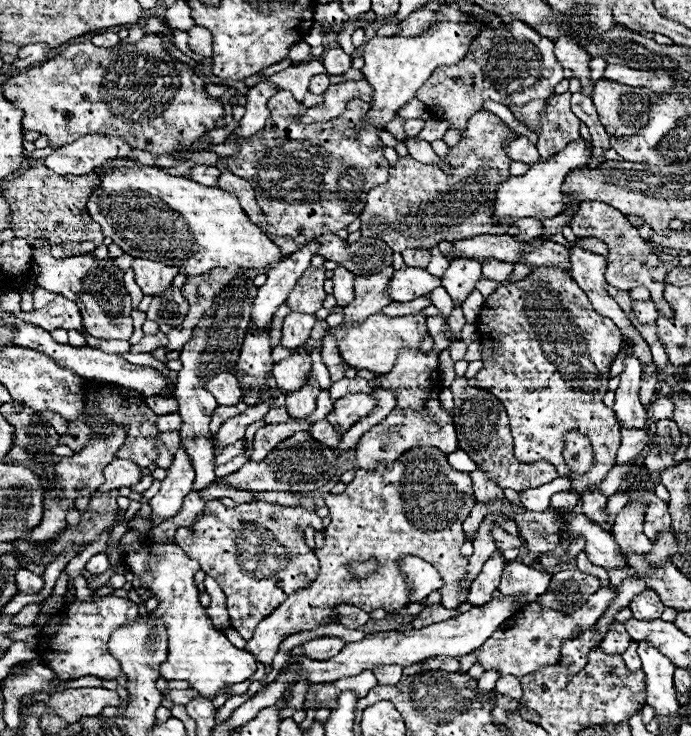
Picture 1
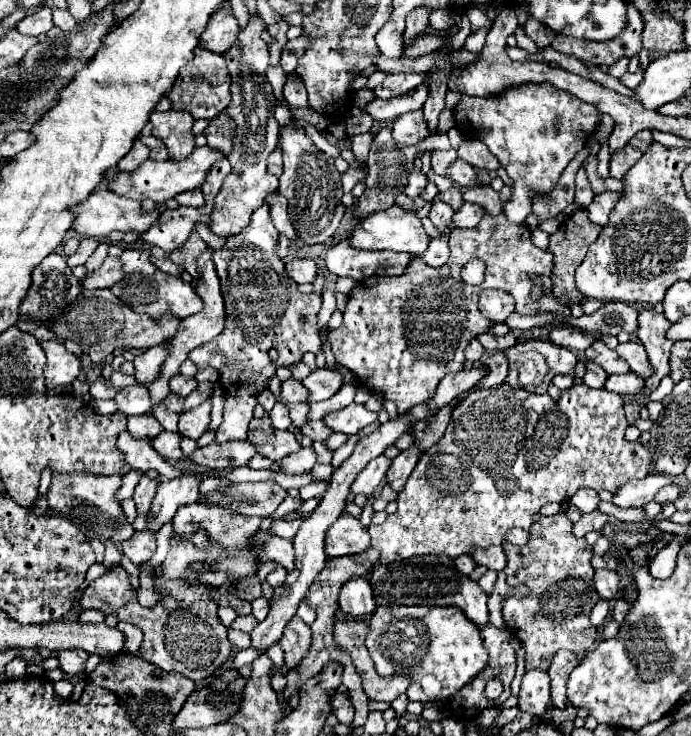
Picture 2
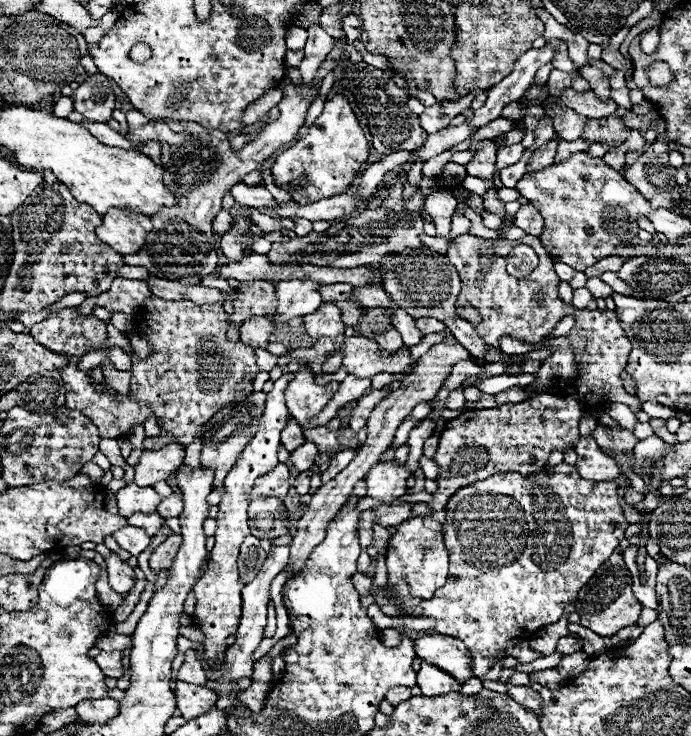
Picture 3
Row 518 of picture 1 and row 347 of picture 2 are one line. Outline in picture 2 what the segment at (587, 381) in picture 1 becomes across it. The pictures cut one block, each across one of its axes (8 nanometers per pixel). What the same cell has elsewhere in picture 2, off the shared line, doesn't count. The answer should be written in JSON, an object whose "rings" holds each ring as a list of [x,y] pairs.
{"rings":[[[600,338],[584,354],[590,362],[600,364],[608,374],[626,374],[630,370],[626,360],[622,360],[614,350],[610,350]]]}

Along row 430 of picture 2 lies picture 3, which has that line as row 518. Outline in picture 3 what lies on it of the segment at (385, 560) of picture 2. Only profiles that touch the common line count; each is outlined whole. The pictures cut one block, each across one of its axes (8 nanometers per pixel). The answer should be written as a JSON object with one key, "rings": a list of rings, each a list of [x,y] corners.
{"rings":[[[558,464],[558,466],[544,466],[544,470],[540,470],[536,476],[520,476],[518,472],[498,472],[498,476],[490,476],[488,480],[476,482],[476,492],[456,492],[446,506],[446,522],[444,522],[444,544],[450,552],[450,574],[446,584],[436,590],[432,600],[422,601],[422,610],[420,614],[413,617],[430,616],[436,620],[436,632],[444,634],[444,636],[452,636],[462,640],[468,650],[474,656],[474,664],[472,664],[472,672],[474,676],[486,676],[492,662],[494,662],[494,654],[498,650],[506,648],[506,642],[512,638],[526,638],[534,632],[538,632],[540,628],[548,626],[548,624],[556,624],[564,612],[564,606],[572,600],[576,600],[578,590],[594,576],[594,572],[604,564],[604,560],[608,560],[608,556],[612,554],[612,550],[620,544],[620,540],[624,538],[624,530],[628,526],[622,508],[618,504],[618,486],[616,482],[592,482],[592,480],[584,480],[580,478],[576,466],[572,464]]]}

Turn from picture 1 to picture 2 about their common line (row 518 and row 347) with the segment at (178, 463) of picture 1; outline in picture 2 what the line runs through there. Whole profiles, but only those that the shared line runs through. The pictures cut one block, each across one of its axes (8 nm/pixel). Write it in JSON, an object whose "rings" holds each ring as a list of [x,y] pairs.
{"rings":[[[166,344],[152,346],[144,350],[140,356],[134,358],[134,378],[138,384],[148,384],[160,374],[160,364],[164,362],[164,356],[168,356]]]}

